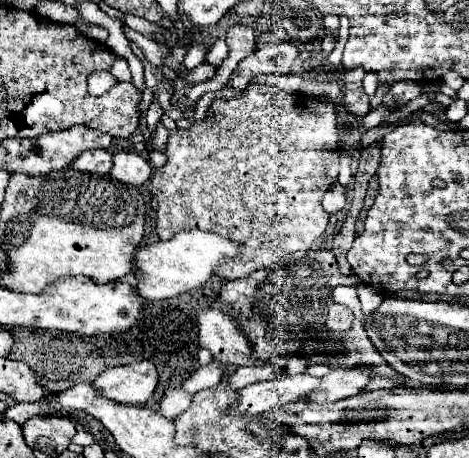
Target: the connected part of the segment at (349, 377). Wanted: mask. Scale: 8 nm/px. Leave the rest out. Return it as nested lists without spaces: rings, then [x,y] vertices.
[[[353,367],[353,369],[333,369],[329,375],[321,377],[321,383],[301,399],[315,403],[335,403],[339,399],[357,395],[371,379],[371,367]]]

